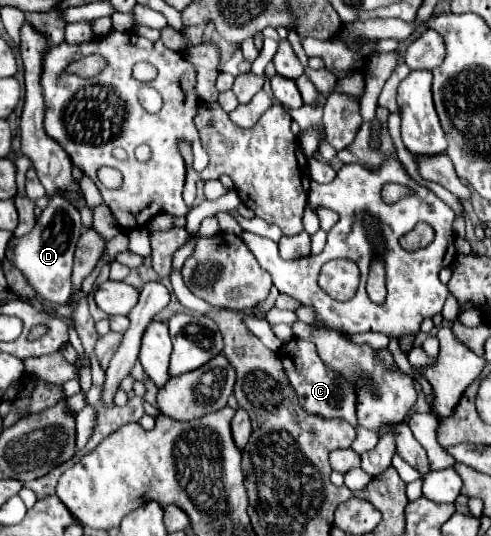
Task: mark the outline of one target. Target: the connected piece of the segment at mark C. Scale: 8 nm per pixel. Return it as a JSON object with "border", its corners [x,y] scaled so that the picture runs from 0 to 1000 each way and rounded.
{"border":[[[595,632],[591,640],[574,644],[574,651],[566,655],[566,666],[574,670],[578,688],[582,688],[582,696],[587,696],[587,707],[591,707],[591,718],[603,726],[607,744],[611,744],[611,752],[615,752],[615,759],[619,759],[623,767],[648,771],[648,774],[656,774],[656,778],[692,778],[692,782],[709,785],[717,797],[727,800],[727,813],[715,836],[731,849],[762,838],[772,817],[766,808],[737,799],[729,791],[725,767],[721,767],[725,737],[721,737],[717,722],[713,722],[709,715],[701,715],[701,707],[697,707],[692,700],[680,700],[680,692],[672,692],[672,688],[648,670],[644,647],[640,647],[631,636]]]}

